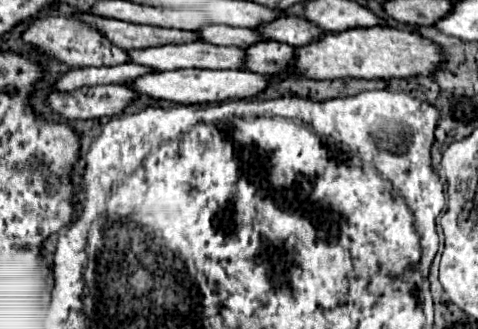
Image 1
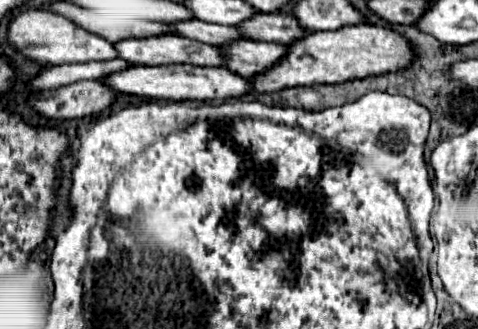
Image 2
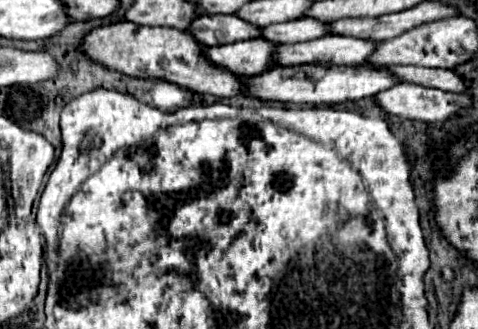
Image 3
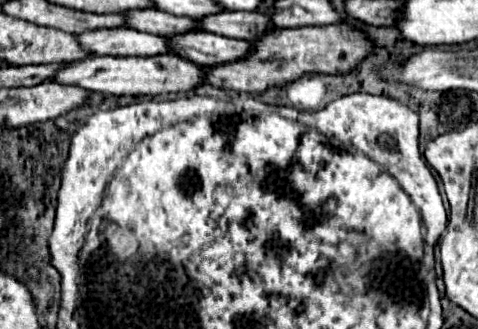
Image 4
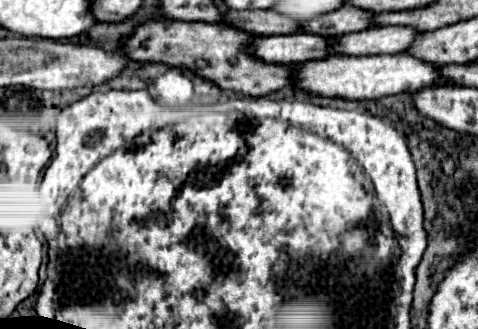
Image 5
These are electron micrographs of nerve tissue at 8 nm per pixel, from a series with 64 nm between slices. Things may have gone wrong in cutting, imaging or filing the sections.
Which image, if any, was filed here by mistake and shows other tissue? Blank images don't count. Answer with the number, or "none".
none

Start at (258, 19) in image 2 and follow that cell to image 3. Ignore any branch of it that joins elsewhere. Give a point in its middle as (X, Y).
(217, 31)

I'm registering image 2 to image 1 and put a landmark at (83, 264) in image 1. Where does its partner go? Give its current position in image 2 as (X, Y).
(84, 273)

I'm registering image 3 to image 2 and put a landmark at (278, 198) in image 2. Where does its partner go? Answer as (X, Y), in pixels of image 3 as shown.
(200, 199)

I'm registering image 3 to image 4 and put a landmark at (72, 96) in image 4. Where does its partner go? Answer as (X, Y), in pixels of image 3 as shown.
(403, 98)

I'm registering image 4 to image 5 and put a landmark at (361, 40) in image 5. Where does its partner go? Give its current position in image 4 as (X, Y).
(114, 38)

